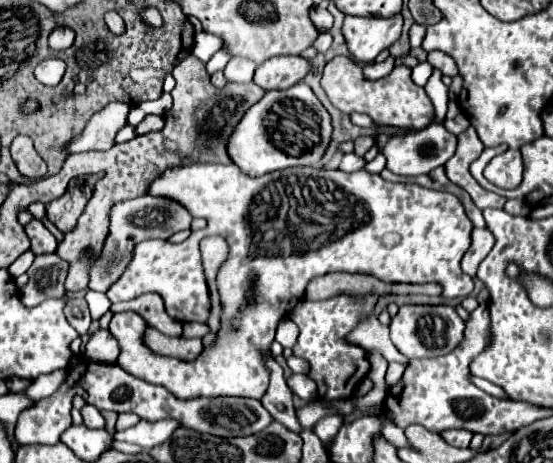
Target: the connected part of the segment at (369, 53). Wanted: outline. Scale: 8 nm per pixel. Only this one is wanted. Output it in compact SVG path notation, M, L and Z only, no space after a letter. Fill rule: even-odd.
M346 16L342 34L348 52L356 62L372 62L382 50L394 44L402 32L402 16L392 18L358 18Z

